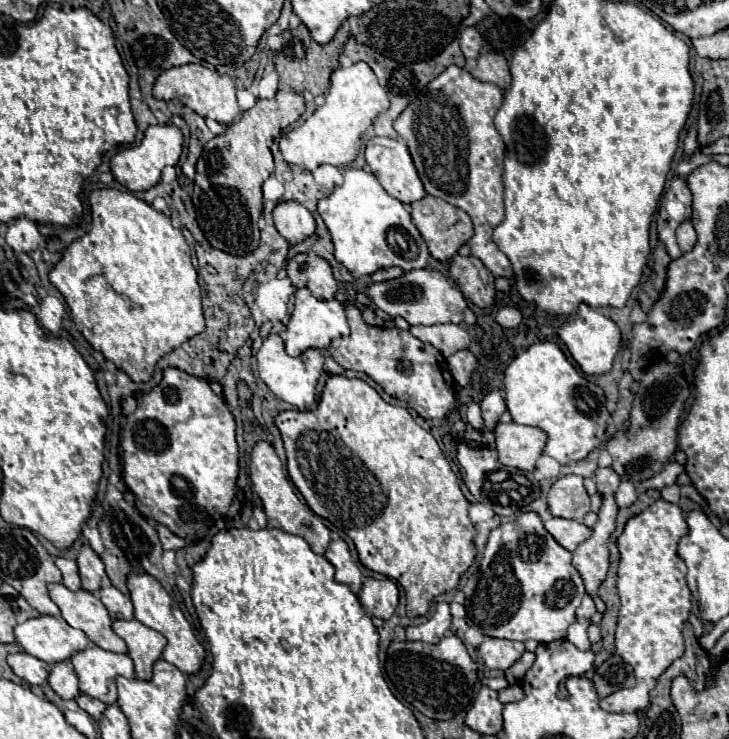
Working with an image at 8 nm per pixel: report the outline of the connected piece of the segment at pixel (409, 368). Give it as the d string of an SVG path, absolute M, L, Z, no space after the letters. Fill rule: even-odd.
M352 302L346 306L346 314L350 334L332 340L328 346L328 352L342 368L368 374L386 394L406 402L426 420L440 420L454 408L454 378L448 372L446 358L434 346L424 344L410 332L398 328L386 330L380 326L366 326L360 308Z

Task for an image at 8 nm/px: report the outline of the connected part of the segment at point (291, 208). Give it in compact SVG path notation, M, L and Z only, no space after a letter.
M280 202L276 204L274 212L274 226L276 230L290 242L290 244L298 244L304 242L308 236L314 234L316 230L316 222L312 218L312 214L308 212L306 206L302 206L300 202Z

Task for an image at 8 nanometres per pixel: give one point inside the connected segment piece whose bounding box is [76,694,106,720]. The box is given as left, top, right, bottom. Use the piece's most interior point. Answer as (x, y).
(94, 707)

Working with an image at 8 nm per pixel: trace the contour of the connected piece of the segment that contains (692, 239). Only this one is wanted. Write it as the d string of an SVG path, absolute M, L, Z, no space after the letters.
M680 224L676 230L676 240L682 252L690 252L696 244L696 230L692 224Z

